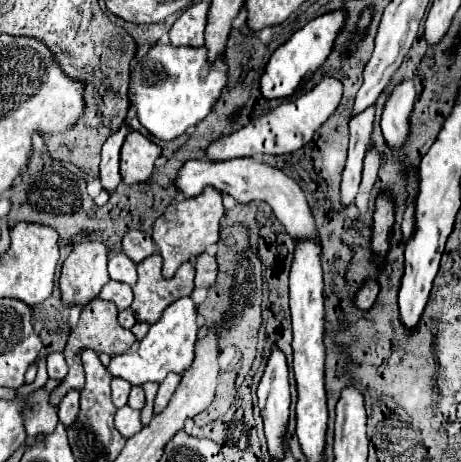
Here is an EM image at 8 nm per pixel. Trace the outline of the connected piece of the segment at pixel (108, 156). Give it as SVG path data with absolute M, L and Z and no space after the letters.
M123 124L117 132L113 132L107 142L103 144L103 150L101 150L101 184L105 190L113 192L119 182L123 180L121 178L121 170L119 170L119 156L121 156L121 144L125 142L125 136L129 134L129 126Z

